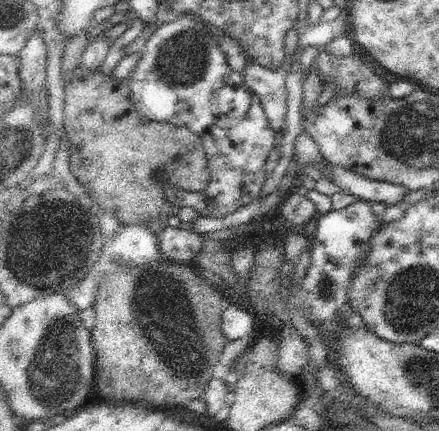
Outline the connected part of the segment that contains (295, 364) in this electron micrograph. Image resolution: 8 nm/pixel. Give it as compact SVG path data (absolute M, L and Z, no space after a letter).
M289 336L282 342L280 349L281 359L278 362L278 370L292 374L292 376L302 376L304 368L310 364L310 346L304 340L304 336Z

